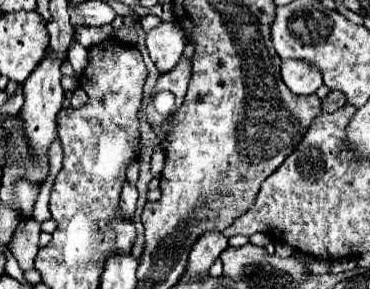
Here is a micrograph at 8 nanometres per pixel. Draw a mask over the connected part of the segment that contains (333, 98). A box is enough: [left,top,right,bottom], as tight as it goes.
[322,90,346,112]

